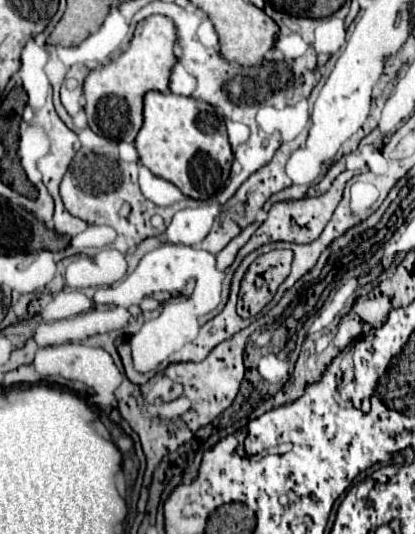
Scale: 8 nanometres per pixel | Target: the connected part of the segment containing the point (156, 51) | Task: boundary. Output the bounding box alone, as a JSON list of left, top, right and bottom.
[84,16,176,142]

